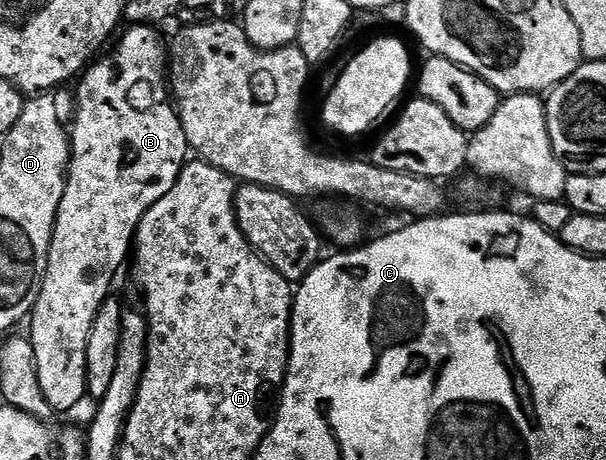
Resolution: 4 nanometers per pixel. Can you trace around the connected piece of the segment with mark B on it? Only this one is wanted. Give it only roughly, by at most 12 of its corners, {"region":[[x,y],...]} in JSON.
{"region":[[151,25],[82,72],[29,338],[52,412],[189,159]]}

